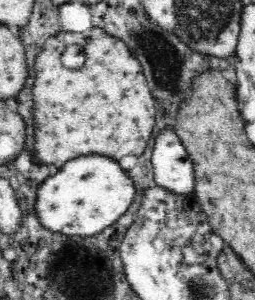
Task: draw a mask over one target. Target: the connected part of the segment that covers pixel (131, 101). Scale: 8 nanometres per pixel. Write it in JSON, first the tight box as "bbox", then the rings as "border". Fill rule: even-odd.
{"bbox":[35,27,156,167],"border":[[[90,27],[82,33],[60,31],[46,39],[35,63],[38,161],[60,167],[78,155],[102,153],[122,159],[126,155],[144,153],[156,125],[156,107],[142,65],[122,39],[98,27]],[[74,41],[82,41],[86,61],[78,69],[68,69],[62,65],[62,53]]]}

